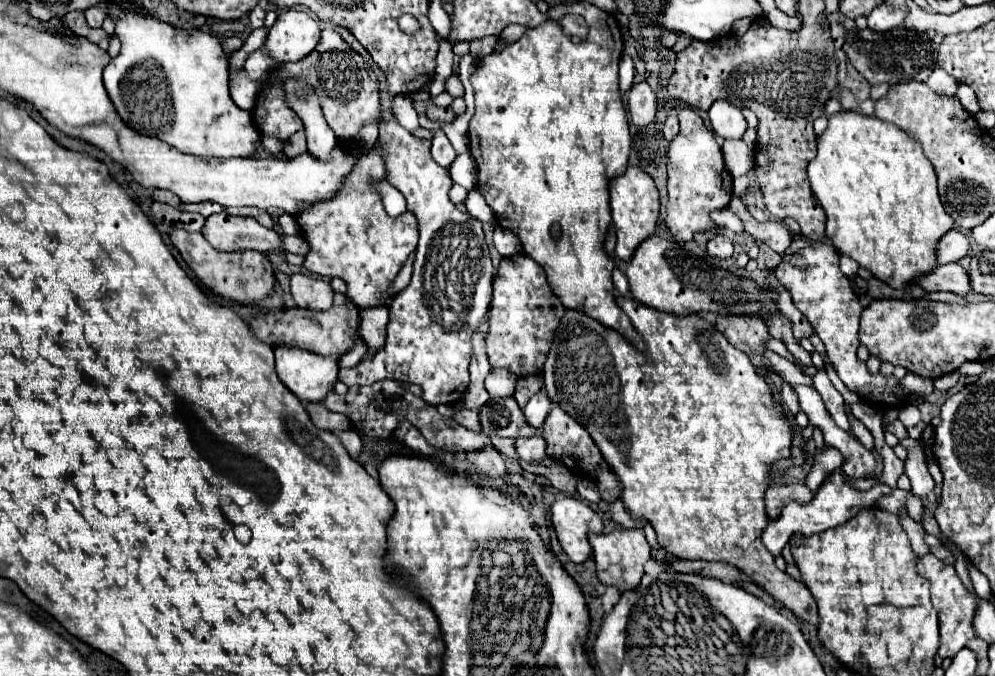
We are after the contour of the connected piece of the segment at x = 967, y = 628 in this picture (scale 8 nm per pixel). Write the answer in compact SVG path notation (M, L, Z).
M926 554L922 558L918 558L916 562L916 572L926 578L930 582L930 594L932 594L932 604L938 612L938 624L940 624L940 648L938 654L942 658L954 656L956 652L960 652L968 640L974 640L974 628L972 628L972 618L976 612L976 598L964 588L962 580L958 578L954 566L944 564L942 560L938 560L932 554Z

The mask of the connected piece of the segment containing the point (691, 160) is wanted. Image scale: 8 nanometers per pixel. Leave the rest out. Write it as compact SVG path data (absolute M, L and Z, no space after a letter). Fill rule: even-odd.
M680 110L680 132L668 148L668 216L666 226L676 240L688 242L696 232L712 230L712 210L726 208L732 198L732 176L724 168L724 158L714 132L704 124L698 110Z

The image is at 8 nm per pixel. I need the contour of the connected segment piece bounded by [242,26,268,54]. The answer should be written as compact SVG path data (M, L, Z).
M256 28L256 30L252 30L250 32L250 36L246 38L246 42L244 42L244 46L242 46L242 50L246 50L248 54L252 54L254 50L258 50L262 44L264 44L264 40L266 40L266 34L268 34L268 28Z

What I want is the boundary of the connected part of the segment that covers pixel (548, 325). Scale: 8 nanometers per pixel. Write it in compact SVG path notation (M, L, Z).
M518 252L502 258L494 278L494 298L490 304L490 332L486 350L492 368L506 368L516 376L540 374L550 352L550 344L566 308L552 294L542 266L528 254Z

